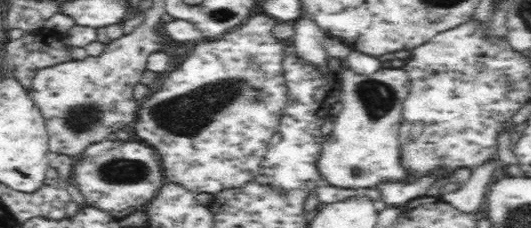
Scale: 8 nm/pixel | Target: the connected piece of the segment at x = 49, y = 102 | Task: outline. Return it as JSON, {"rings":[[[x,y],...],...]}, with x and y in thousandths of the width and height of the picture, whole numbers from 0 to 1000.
{"rings":[[[269,96],[243,149],[209,175],[185,250],[166,246],[156,268],[117,272],[70,307],[55,412],[85,526],[94,662],[139,697],[168,632],[202,614],[213,575],[250,539],[254,522],[243,504],[262,487],[250,386],[279,307],[282,246],[296,224],[307,224],[307,171]]]}

